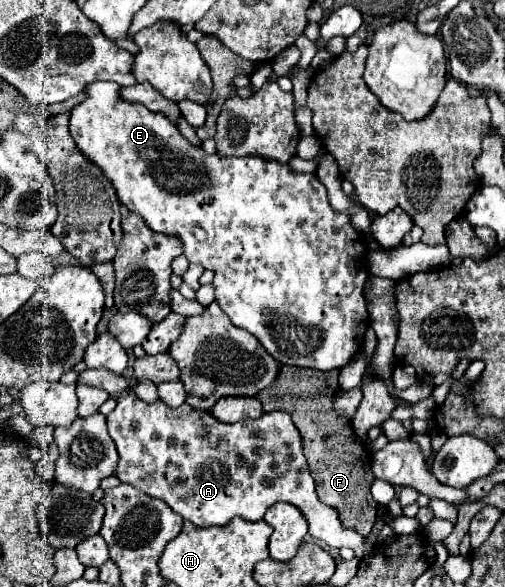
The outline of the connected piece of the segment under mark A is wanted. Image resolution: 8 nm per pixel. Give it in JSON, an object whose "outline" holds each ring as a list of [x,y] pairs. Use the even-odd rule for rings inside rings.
{"outline":[[[123,393],[117,397],[115,411],[107,415],[107,427],[119,451],[119,465],[115,469],[119,481],[165,501],[175,513],[191,521],[195,527],[221,527],[227,525],[233,517],[257,521],[263,519],[265,511],[273,503],[285,501],[295,505],[305,515],[309,523],[309,533],[325,541],[329,547],[349,547],[355,551],[359,561],[361,557],[369,557],[369,553],[373,553],[375,549],[375,543],[367,541],[353,529],[343,527],[337,511],[317,499],[315,481],[303,455],[301,435],[289,413],[275,411],[265,413],[259,419],[221,423],[209,411],[197,411],[187,403],[183,403],[181,407],[167,407],[163,401],[143,403],[133,393]]]}

